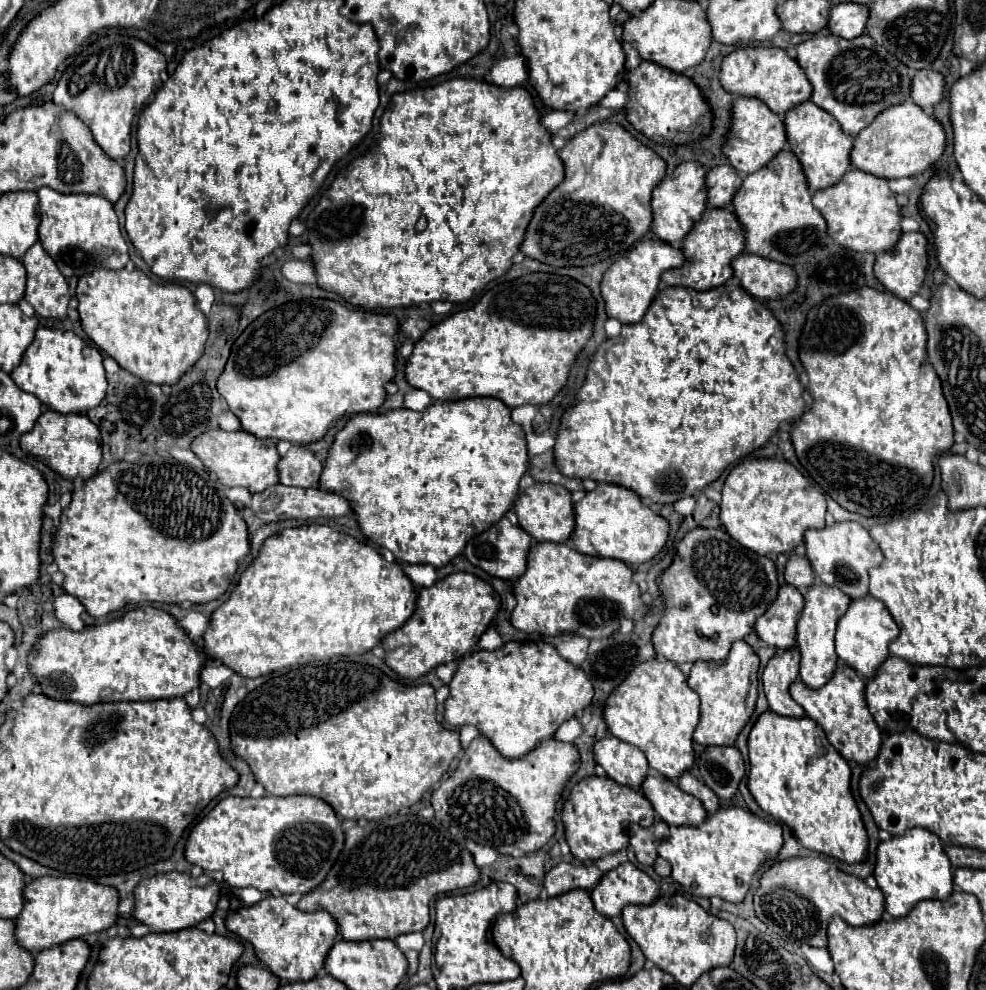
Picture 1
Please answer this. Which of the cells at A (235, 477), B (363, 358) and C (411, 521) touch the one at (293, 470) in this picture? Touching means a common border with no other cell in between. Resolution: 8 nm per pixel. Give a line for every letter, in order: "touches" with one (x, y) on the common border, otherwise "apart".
A: touches (278, 469)
B: touches (298, 443)
C: touches (321, 474)

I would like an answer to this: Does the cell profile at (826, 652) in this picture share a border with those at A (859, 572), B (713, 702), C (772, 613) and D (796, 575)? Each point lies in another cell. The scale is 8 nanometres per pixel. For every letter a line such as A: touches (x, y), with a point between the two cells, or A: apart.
A: touches (837, 587)
B: apart
C: touches (798, 619)
D: touches (810, 587)

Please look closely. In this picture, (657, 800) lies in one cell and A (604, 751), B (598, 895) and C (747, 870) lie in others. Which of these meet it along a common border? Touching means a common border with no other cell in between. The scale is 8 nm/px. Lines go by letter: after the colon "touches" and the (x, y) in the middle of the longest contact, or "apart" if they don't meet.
A: touches (643, 781)
B: apart
C: touches (691, 825)

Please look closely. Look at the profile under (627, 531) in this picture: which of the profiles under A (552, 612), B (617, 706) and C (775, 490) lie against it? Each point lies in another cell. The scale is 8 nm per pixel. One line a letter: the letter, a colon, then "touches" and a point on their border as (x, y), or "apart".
A: touches (599, 556)
B: apart
C: apart

